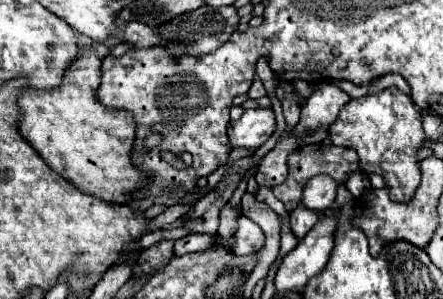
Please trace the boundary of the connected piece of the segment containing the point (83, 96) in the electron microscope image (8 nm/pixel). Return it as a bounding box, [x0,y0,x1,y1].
[19,48,149,204]

